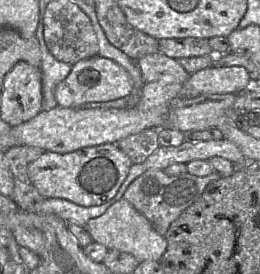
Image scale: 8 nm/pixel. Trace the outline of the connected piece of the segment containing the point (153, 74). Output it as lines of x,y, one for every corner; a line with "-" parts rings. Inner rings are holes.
158,51
137,60
144,83
162,81
185,84
190,74
173,58

